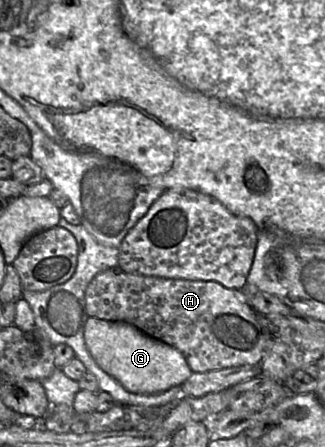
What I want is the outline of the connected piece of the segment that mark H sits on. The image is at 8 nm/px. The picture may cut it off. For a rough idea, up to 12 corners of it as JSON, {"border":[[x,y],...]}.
{"border":[[134,275],[85,290],[192,372],[259,365],[274,338],[241,290]]}

